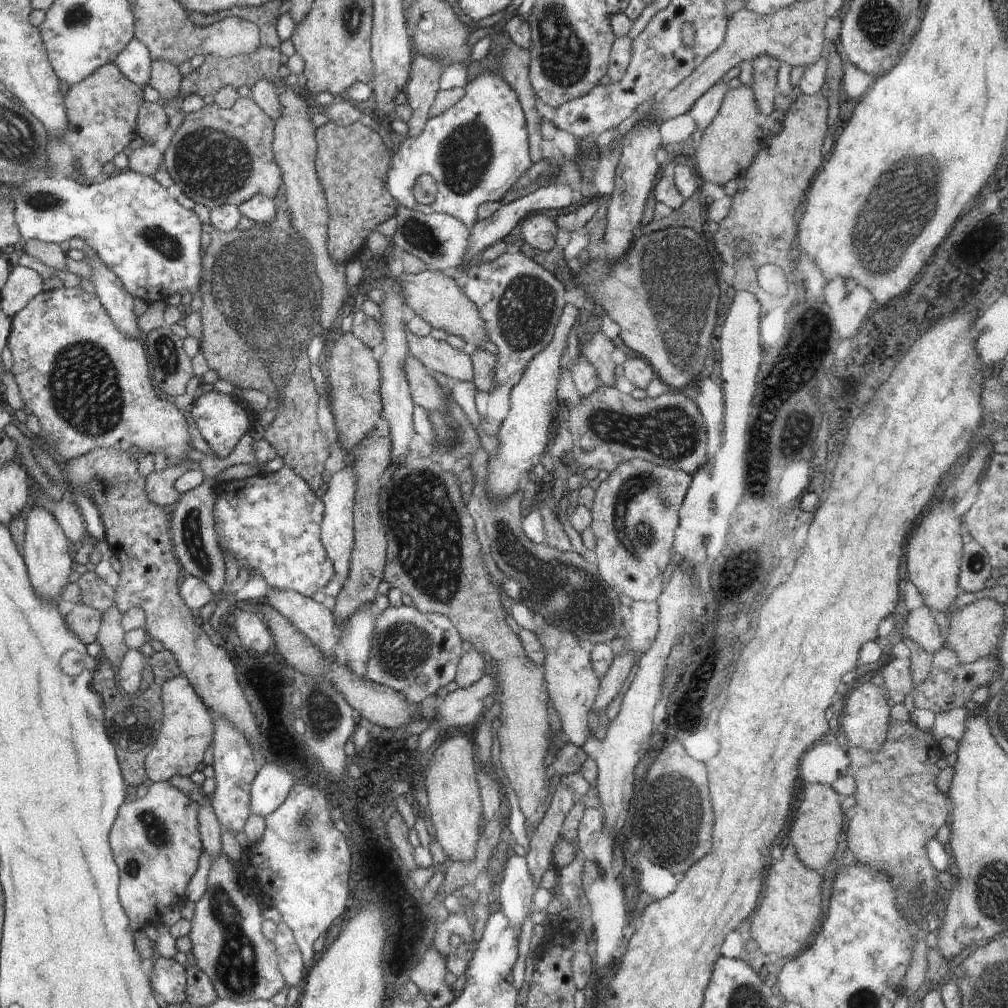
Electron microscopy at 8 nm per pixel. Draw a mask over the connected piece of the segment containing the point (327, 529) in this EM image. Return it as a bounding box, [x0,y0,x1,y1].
[321,466,356,576]

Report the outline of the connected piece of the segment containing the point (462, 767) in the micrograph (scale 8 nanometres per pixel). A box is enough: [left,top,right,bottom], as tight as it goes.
[425,736,483,865]

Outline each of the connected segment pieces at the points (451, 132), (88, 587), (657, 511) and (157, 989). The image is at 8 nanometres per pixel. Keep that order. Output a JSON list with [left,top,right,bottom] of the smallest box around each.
[[386,69,533,227],[76,571,116,613],[591,460,691,601],[150,956,186,1005]]

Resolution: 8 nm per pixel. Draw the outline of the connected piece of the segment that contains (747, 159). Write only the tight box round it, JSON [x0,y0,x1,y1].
[689,85,764,187]

